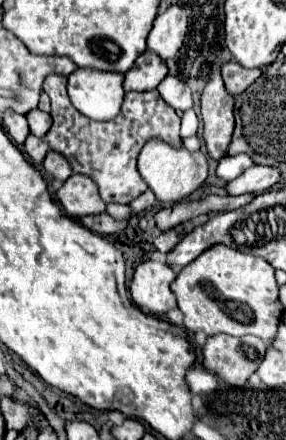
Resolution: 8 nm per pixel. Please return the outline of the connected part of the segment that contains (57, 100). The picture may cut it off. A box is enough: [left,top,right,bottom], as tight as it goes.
[43,75,183,205]

